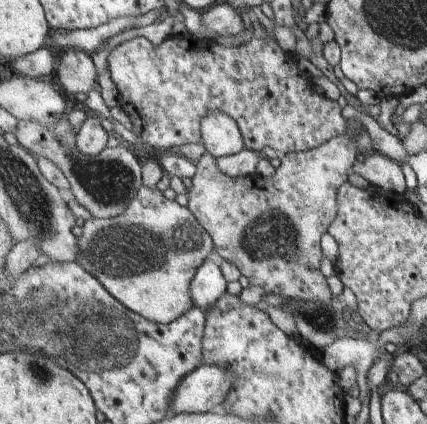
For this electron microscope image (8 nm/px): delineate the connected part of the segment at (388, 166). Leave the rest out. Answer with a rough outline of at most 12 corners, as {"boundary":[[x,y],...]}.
{"boundary":[[378,151],[367,153],[351,172],[386,193],[404,195],[400,162]]}

